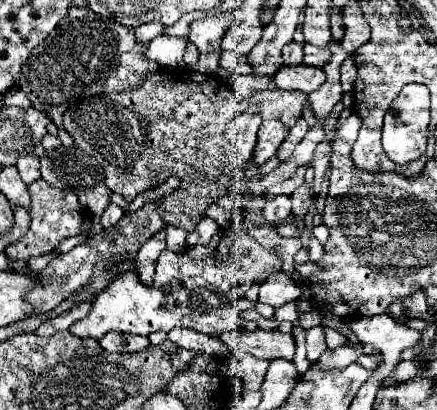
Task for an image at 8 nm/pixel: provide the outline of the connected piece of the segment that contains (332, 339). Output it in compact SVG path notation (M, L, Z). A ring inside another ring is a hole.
M324 326L323 329L324 329L326 343L329 349L333 350L337 347L350 344L350 342L348 342L345 336L343 336L336 330L333 330L333 328Z

